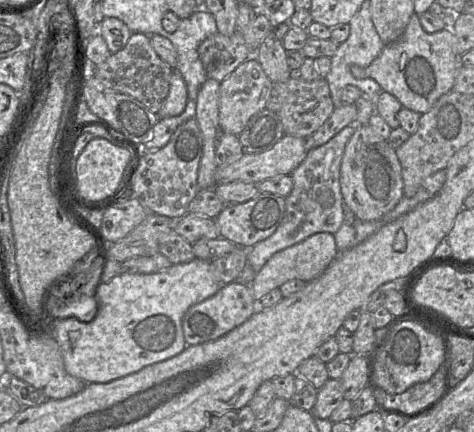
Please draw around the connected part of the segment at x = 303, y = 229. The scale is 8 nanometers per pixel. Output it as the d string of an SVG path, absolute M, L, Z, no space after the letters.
M357 124L344 127L325 144L308 151L305 159L290 174L293 189L285 197L285 215L268 238L247 249L247 263L255 273L278 251L297 244L304 239L322 232L334 234L344 222L343 198L340 188L340 167L345 146L356 130Z

